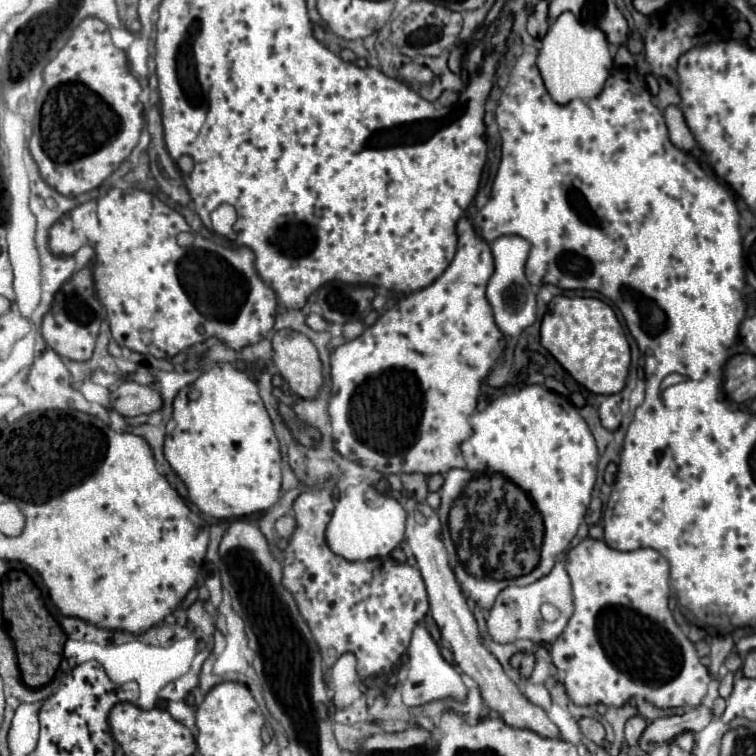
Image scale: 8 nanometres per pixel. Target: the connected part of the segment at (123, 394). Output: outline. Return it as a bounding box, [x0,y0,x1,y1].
[111,381,163,417]

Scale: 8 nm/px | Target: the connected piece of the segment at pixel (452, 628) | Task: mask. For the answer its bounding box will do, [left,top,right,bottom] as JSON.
[405,491,561,739]

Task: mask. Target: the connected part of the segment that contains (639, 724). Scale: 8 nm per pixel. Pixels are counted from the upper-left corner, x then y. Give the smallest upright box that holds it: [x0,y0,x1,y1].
[625,717,647,747]

